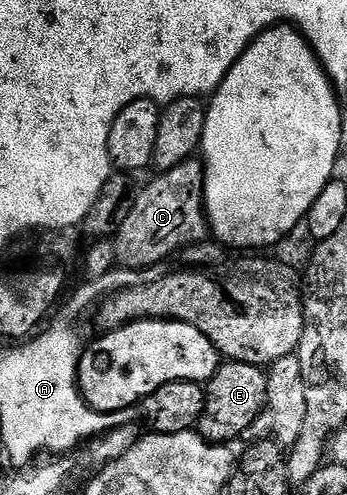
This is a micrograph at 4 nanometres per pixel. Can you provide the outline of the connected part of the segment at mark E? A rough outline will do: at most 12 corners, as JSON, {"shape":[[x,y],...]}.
{"shape":[[223,362],[205,384],[196,430],[233,444],[263,418],[263,368]]}

